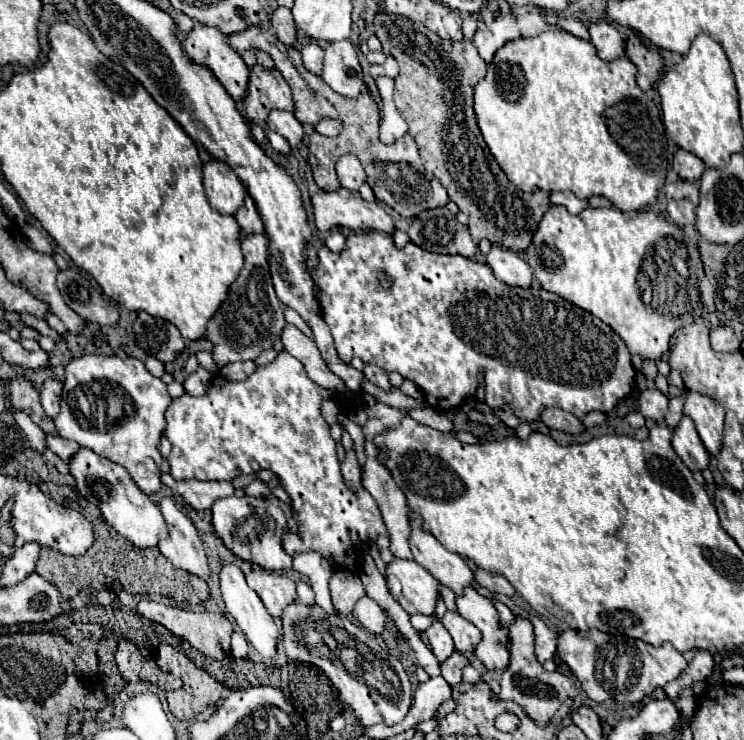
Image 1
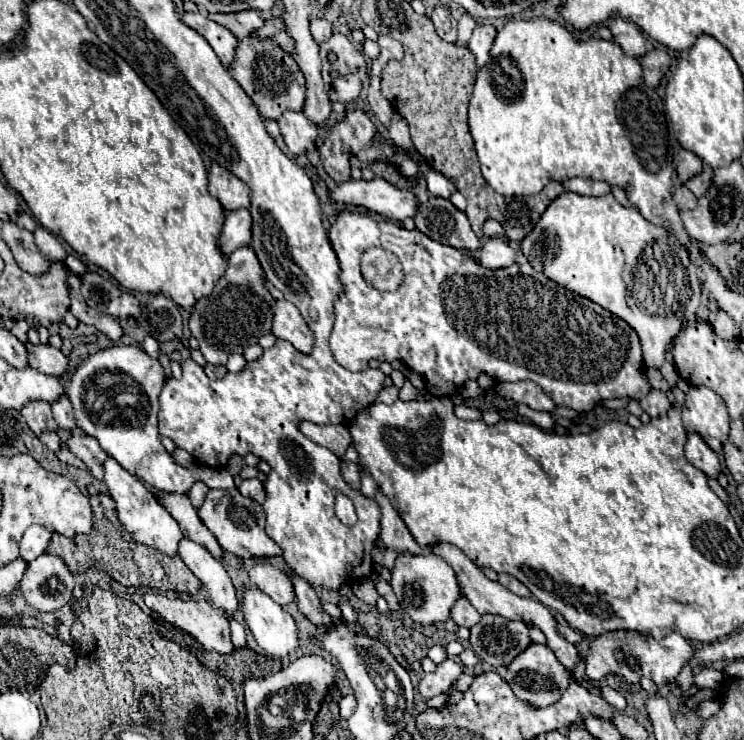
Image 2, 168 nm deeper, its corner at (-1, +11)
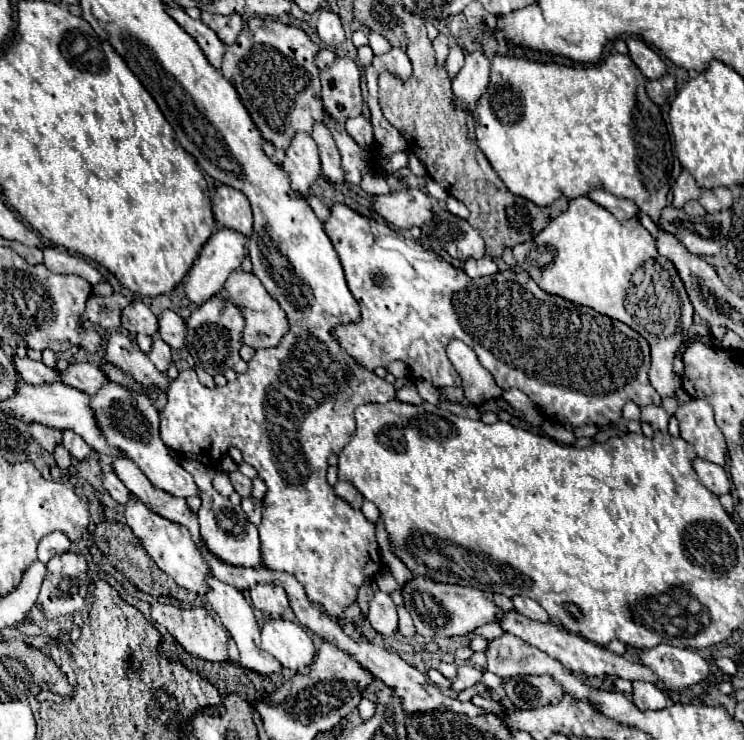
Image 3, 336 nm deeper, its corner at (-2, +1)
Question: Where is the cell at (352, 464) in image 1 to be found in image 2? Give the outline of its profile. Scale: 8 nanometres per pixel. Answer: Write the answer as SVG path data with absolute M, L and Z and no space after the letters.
M343 462L343 464L341 464L341 474L343 474L345 482L347 482L351 488L359 490L361 482L359 482L359 468L357 468L357 464L353 464L353 462Z

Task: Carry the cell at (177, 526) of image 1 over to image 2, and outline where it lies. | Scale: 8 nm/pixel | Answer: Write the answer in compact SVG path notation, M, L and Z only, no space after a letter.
M183 538L179 542L177 554L183 560L183 564L187 564L187 568L203 582L203 586L209 590L213 604L219 610L231 614L239 606L237 590L231 584L229 574L225 572L221 562L215 556L211 556L211 552L207 552L207 548L193 542L191 538Z

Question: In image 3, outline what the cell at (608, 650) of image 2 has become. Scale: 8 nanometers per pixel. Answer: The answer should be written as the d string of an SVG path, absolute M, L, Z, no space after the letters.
M660 644L652 650L642 650L640 660L650 666L670 690L686 690L710 674L710 664L688 648Z

